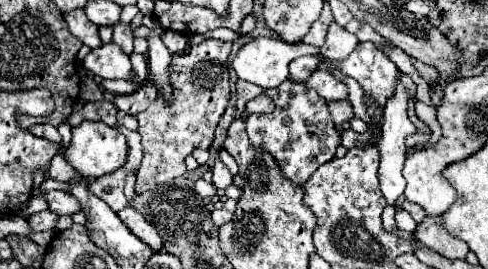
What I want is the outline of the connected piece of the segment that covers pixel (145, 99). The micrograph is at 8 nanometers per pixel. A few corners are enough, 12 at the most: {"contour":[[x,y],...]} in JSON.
{"contour":[[149,77],[137,91],[117,95],[119,111],[137,115],[151,105],[157,89]]}

